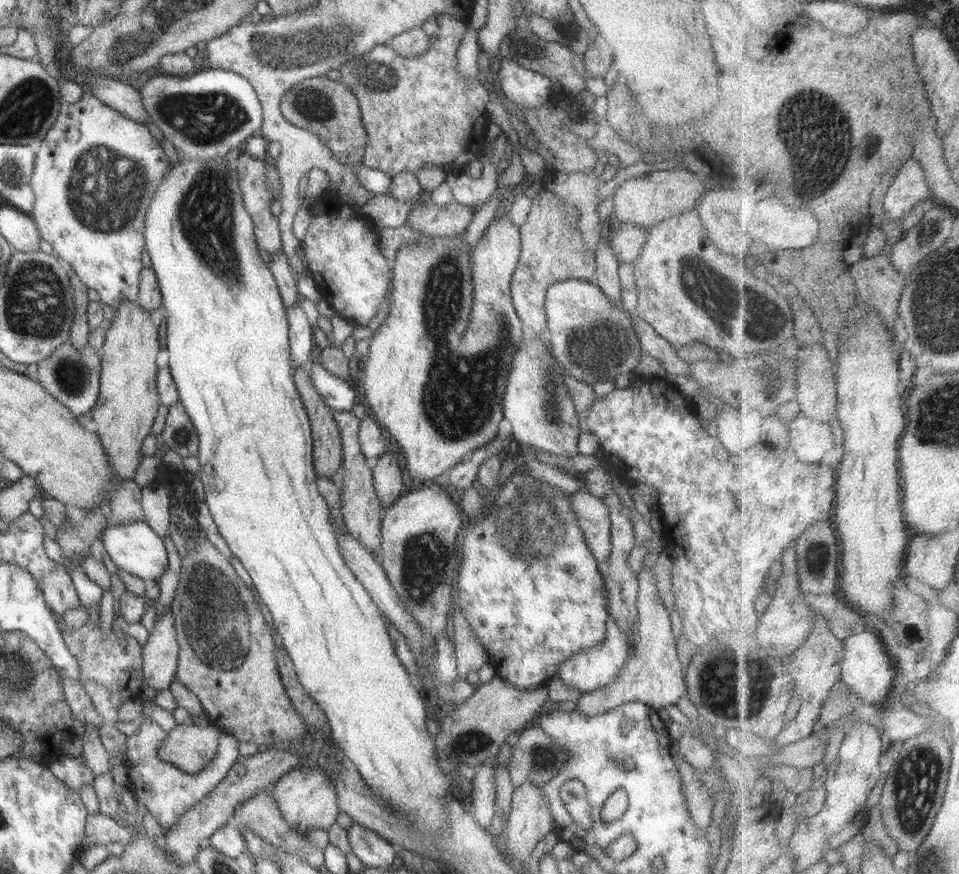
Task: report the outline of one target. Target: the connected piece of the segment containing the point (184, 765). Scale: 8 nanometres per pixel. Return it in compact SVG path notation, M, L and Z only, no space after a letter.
M174 724L164 739L158 754L162 760L187 772L204 770L216 756L221 732L210 724L205 727Z

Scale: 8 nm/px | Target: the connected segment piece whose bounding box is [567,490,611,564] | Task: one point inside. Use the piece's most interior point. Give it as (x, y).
(592, 515)

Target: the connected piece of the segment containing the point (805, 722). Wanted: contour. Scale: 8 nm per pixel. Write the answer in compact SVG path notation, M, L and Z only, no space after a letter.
M817 611L817 621L812 636L808 642L803 644L800 650L795 651L790 672L796 676L796 688L798 688L798 697L802 700L801 710L797 717L790 721L785 730L778 736L779 744L782 748L799 740L811 737L814 733L814 726L824 719L826 699L829 698L833 688L840 684L842 678L842 660L844 660L844 640L834 634L833 628L830 628L828 620L824 618L822 612Z

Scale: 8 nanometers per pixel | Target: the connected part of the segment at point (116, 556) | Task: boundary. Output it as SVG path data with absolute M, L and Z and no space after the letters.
M144 520L124 525L108 525L101 532L98 547L99 550L108 554L116 567L132 576L145 579L147 583L152 583L160 578L166 572L169 564L163 540Z

